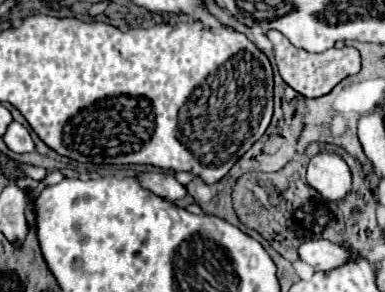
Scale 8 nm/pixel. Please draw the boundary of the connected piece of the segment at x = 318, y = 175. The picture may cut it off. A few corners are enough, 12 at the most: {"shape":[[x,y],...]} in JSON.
{"shape":[[334,153],[308,163],[308,183],[340,203],[352,187],[348,165]]}

